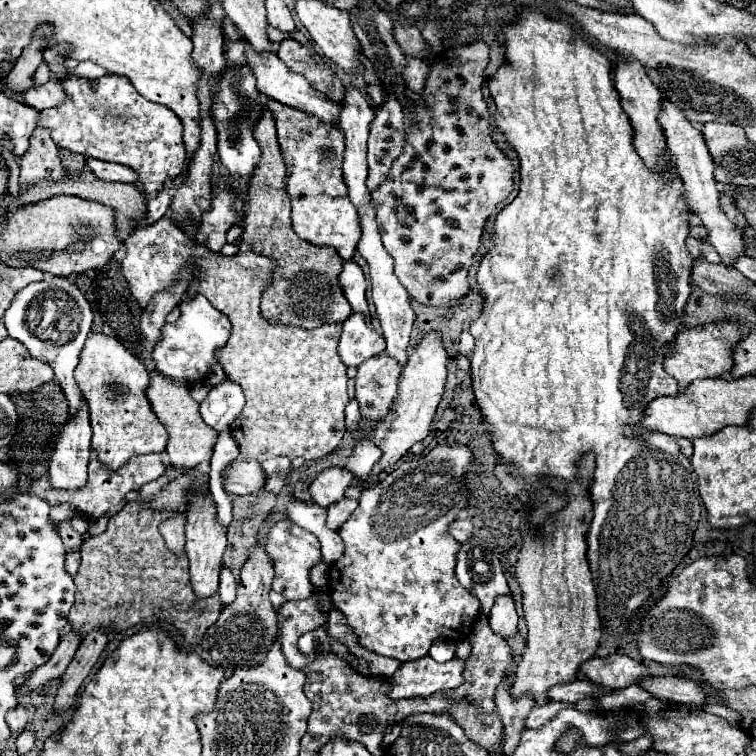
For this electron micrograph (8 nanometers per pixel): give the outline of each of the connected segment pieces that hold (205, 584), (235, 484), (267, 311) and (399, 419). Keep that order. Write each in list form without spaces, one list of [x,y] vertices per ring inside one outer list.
[[[196,494],[188,504],[186,520],[186,556],[190,560],[190,582],[196,598],[208,598],[218,592],[218,574],[222,568],[222,552],[226,548],[226,530],[218,524],[216,504],[210,494]]]
[[[232,460],[222,470],[222,474],[226,474],[224,488],[232,494],[242,494],[242,496],[254,494],[254,492],[260,492],[262,486],[266,484],[266,474],[260,462],[256,460],[244,460],[244,462]]]
[[[266,110],[254,128],[254,138],[262,148],[262,158],[258,168],[254,168],[248,202],[242,242],[246,242],[256,254],[270,258],[276,266],[272,280],[262,292],[262,316],[270,324],[298,326],[298,328],[318,328],[322,324],[338,324],[350,318],[352,308],[342,294],[338,276],[342,272],[342,258],[326,246],[314,246],[306,240],[300,240],[290,222],[290,196],[286,192],[286,166],[282,162],[282,152],[278,146],[274,118]]]
[[[430,330],[422,334],[420,342],[414,346],[414,350],[408,356],[408,364],[402,370],[402,378],[398,382],[398,394],[394,398],[394,404],[388,412],[388,416],[382,422],[376,422],[372,440],[374,444],[384,452],[380,462],[374,466],[372,474],[368,480],[376,480],[376,476],[382,470],[390,470],[398,458],[408,454],[414,442],[424,440],[430,432],[430,422],[434,418],[436,406],[442,398],[444,392],[444,382],[446,382],[446,366],[448,366],[448,352],[442,346],[442,336],[438,330]]]

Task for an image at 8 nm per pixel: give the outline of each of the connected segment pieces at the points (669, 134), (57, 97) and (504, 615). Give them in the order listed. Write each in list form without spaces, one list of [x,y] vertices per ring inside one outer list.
[[[664,102],[662,106],[662,112],[660,112],[660,126],[664,128],[664,134],[666,134],[666,142],[668,142],[668,150],[672,154],[672,160],[676,164],[676,170],[678,170],[678,176],[682,178],[684,182],[684,192],[686,192],[686,206],[692,214],[696,214],[706,230],[708,230],[708,236],[706,240],[714,246],[714,250],[720,254],[722,258],[722,264],[728,264],[728,266],[734,266],[734,260],[738,260],[740,256],[746,254],[746,244],[744,244],[744,234],[728,220],[728,216],[722,212],[720,208],[720,194],[716,190],[716,184],[714,184],[714,162],[710,158],[710,152],[706,148],[706,142],[702,138],[702,132],[692,126],[684,112],[680,108],[676,108],[674,104],[670,102]]]
[[[52,78],[42,86],[32,86],[24,94],[24,104],[32,106],[36,110],[54,108],[54,106],[62,104],[64,100],[66,100],[66,92],[62,88],[62,80],[60,78]]]
[[[512,596],[498,598],[490,612],[490,628],[500,636],[514,636],[518,632],[518,614]]]

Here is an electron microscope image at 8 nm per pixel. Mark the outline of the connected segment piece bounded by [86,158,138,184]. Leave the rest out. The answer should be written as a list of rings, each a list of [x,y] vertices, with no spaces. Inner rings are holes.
[[[94,158],[86,160],[86,166],[90,168],[90,172],[94,172],[102,180],[128,182],[128,184],[136,184],[138,182],[138,174],[134,174],[134,170],[130,170],[130,166],[102,162],[102,160],[94,160]]]

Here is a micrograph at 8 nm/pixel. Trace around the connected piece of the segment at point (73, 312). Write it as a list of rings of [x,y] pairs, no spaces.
[[[52,278],[52,280],[40,280],[28,284],[16,294],[14,302],[4,314],[4,324],[8,334],[20,340],[34,358],[46,362],[54,370],[56,380],[62,384],[64,396],[70,404],[72,416],[78,414],[78,410],[84,404],[84,398],[80,394],[78,384],[72,378],[72,372],[78,364],[80,350],[90,334],[92,318],[94,316],[90,302],[84,298],[78,286],[74,282],[68,282],[66,278]]]

